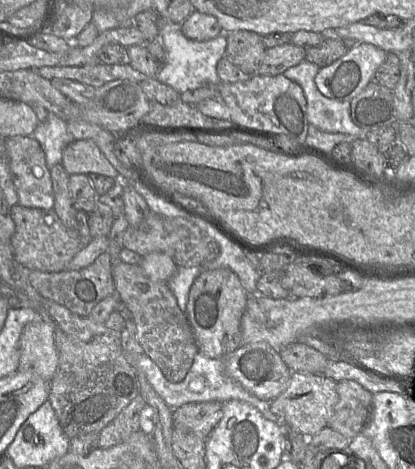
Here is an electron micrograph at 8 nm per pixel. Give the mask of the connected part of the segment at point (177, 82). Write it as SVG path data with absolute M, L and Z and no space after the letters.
M163 21L157 37L166 47L166 61L161 64L156 79L174 88L180 94L187 90L194 90L207 84L220 85L217 74L217 63L224 57L227 47L225 33L207 41L188 39L181 31L181 24Z

